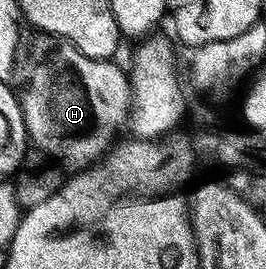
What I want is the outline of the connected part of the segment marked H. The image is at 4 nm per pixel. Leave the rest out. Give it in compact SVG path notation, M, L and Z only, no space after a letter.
M58 41L57 47L42 62L33 66L25 91L19 94L19 103L28 141L37 150L42 150L46 159L69 172L88 170L95 162L109 153L109 147L118 141L129 117L131 91L126 71L108 58L83 56L70 42Z

